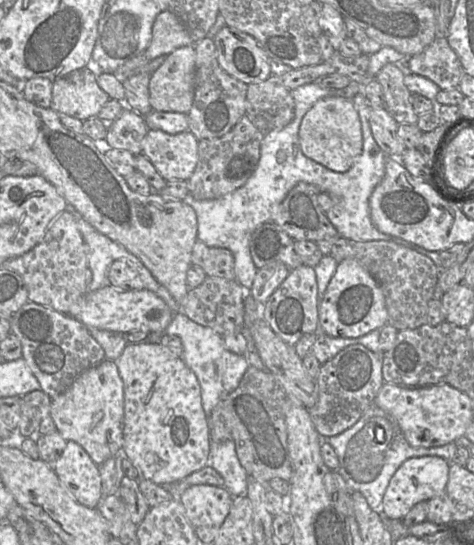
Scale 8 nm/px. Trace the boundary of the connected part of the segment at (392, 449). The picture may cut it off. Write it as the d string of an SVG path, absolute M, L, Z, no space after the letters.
M374 404L350 428L342 433L325 437L322 442L329 443L339 459L336 471L343 477L350 491L359 491L366 498L373 511L383 513L383 496L397 469L409 458L420 456L439 456L451 459L458 445L455 442L439 447L415 447L408 443L396 421Z

